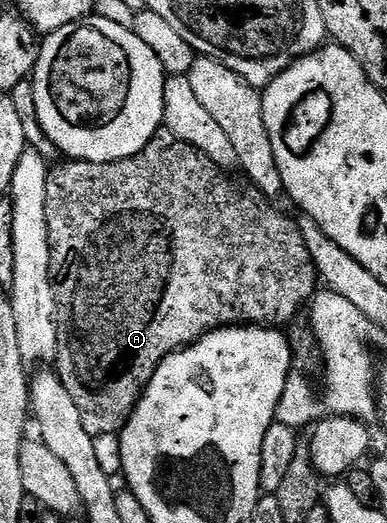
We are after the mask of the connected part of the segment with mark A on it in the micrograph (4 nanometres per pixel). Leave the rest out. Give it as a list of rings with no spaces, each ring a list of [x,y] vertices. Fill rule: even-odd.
[[[164,132],[164,133],[161,133],[161,134],[160,134],[160,135],[159,135],[159,136],[157,136],[157,137],[154,137],[154,138],[152,138],[152,139],[151,139],[151,140],[150,140],[150,144],[146,144],[146,148],[142,148],[142,152],[138,152],[138,153],[137,153],[137,154],[135,154],[135,155],[134,155],[134,157],[133,157],[133,158],[126,158],[126,159],[124,159],[124,161],[123,161],[123,162],[118,162],[118,163],[115,163],[115,162],[82,162],[82,161],[79,161],[79,160],[68,160],[68,161],[65,161],[65,163],[66,163],[66,164],[65,164],[65,166],[60,166],[60,165],[61,165],[61,164],[56,164],[56,165],[53,165],[53,166],[52,166],[52,167],[51,167],[51,170],[50,170],[50,173],[49,173],[49,175],[48,175],[48,183],[47,183],[47,184],[46,184],[46,220],[47,220],[47,221],[48,221],[48,239],[49,239],[49,240],[50,240],[50,280],[51,280],[51,281],[52,281],[52,291],[53,291],[53,292],[54,292],[54,300],[55,300],[55,301],[56,301],[56,327],[57,327],[57,328],[58,328],[58,332],[59,332],[59,333],[60,333],[60,334],[61,334],[61,335],[62,335],[62,336],[65,336],[65,338],[64,338],[64,339],[61,339],[61,342],[60,342],[60,350],[61,350],[61,351],[63,351],[63,353],[65,353],[65,352],[66,352],[66,353],[68,353],[68,359],[66,359],[66,360],[65,360],[65,362],[64,362],[64,363],[62,363],[62,362],[63,362],[63,361],[61,361],[61,362],[60,362],[60,363],[59,363],[59,366],[60,366],[60,365],[61,365],[61,366],[60,366],[60,367],[59,367],[59,366],[58,366],[58,373],[59,373],[59,375],[60,375],[60,378],[61,378],[61,379],[62,379],[62,380],[63,380],[63,381],[64,381],[64,387],[65,387],[65,388],[66,388],[66,392],[70,392],[70,396],[71,396],[71,397],[72,397],[72,399],[73,399],[73,400],[74,400],[74,404],[78,404],[78,412],[79,412],[79,413],[80,413],[80,415],[81,415],[81,416],[82,416],[82,428],[86,428],[86,432],[87,432],[87,433],[88,433],[88,434],[89,434],[89,436],[90,436],[90,437],[91,437],[91,438],[93,438],[93,439],[94,439],[94,438],[97,438],[97,437],[98,437],[98,436],[106,436],[106,435],[107,435],[107,434],[114,434],[114,435],[119,435],[119,433],[120,433],[120,431],[121,431],[121,430],[123,430],[123,429],[124,429],[124,424],[125,424],[125,421],[126,421],[126,420],[127,420],[127,419],[128,419],[128,417],[130,417],[130,415],[132,415],[132,412],[133,412],[133,410],[135,410],[135,408],[136,408],[136,404],[137,404],[137,402],[139,402],[139,400],[140,400],[140,395],[141,395],[141,394],[143,394],[143,392],[144,392],[144,390],[145,390],[145,389],[146,389],[146,387],[147,387],[147,386],[148,386],[148,385],[149,385],[149,384],[150,384],[150,380],[151,380],[151,379],[152,379],[152,377],[153,377],[153,376],[154,376],[154,372],[155,372],[155,371],[156,371],[156,369],[158,369],[158,367],[160,367],[160,365],[161,365],[161,364],[162,364],[162,360],[166,360],[166,359],[167,359],[167,358],[168,358],[168,357],[169,357],[169,356],[170,356],[170,355],[172,355],[172,354],[175,354],[175,353],[176,353],[176,351],[177,351],[177,350],[182,350],[182,349],[184,349],[184,347],[185,347],[185,346],[190,346],[190,345],[192,345],[192,343],[194,343],[194,342],[197,342],[197,340],[198,340],[198,339],[200,339],[200,338],[204,338],[204,337],[205,337],[205,336],[206,336],[206,335],[207,335],[207,334],[209,334],[209,333],[211,333],[211,331],[212,331],[212,330],[219,330],[219,329],[221,329],[221,328],[223,328],[223,327],[226,327],[226,326],[239,326],[239,325],[241,325],[241,324],[251,324],[251,325],[253,325],[253,326],[263,326],[263,327],[265,327],[265,328],[284,328],[284,327],[287,327],[287,325],[286,325],[286,324],[287,324],[287,322],[290,322],[290,321],[292,321],[292,320],[293,320],[293,319],[294,319],[294,318],[295,318],[295,316],[296,316],[296,313],[298,313],[298,312],[299,312],[299,310],[300,310],[300,309],[302,309],[302,308],[303,308],[303,306],[304,306],[304,309],[305,309],[305,307],[307,307],[307,306],[308,306],[308,305],[309,305],[309,303],[311,303],[311,301],[312,301],[312,299],[313,299],[313,298],[315,298],[315,297],[316,297],[316,295],[317,295],[317,293],[318,293],[318,275],[317,275],[317,273],[316,273],[316,265],[315,265],[315,264],[314,264],[314,260],[313,260],[313,259],[312,259],[312,257],[311,257],[311,256],[310,256],[310,248],[306,248],[306,240],[302,240],[302,232],[301,232],[301,231],[300,231],[300,224],[299,224],[299,221],[297,221],[297,219],[296,219],[296,218],[295,218],[295,217],[294,217],[294,218],[293,218],[293,219],[292,219],[292,218],[287,218],[287,216],[286,216],[286,215],[284,215],[284,214],[283,214],[283,212],[282,212],[282,211],[280,211],[280,210],[279,210],[279,208],[278,208],[278,207],[276,207],[276,204],[273,204],[273,203],[272,203],[272,202],[271,202],[271,201],[269,201],[269,199],[267,199],[267,198],[265,198],[265,197],[264,197],[264,195],[263,195],[263,194],[261,194],[261,193],[259,193],[259,192],[257,192],[257,191],[256,191],[256,190],[255,190],[255,189],[252,189],[252,188],[247,188],[247,189],[248,189],[248,190],[235,190],[235,188],[234,188],[234,187],[232,187],[232,186],[231,186],[231,184],[230,184],[230,183],[228,183],[228,177],[229,177],[229,175],[228,175],[228,174],[227,174],[227,173],[225,173],[225,171],[223,171],[223,170],[221,170],[221,169],[220,169],[220,167],[219,167],[219,166],[216,166],[216,165],[215,165],[215,164],[213,164],[213,163],[212,163],[212,162],[211,162],[211,161],[210,161],[210,160],[209,160],[209,159],[208,159],[208,158],[207,158],[207,156],[206,156],[206,155],[204,155],[204,154],[196,154],[196,155],[195,155],[195,157],[193,157],[193,154],[194,154],[194,151],[193,151],[193,149],[192,149],[192,147],[190,147],[190,146],[188,146],[188,145],[187,145],[187,144],[186,144],[186,143],[185,143],[185,142],[178,142],[178,141],[176,141],[176,139],[175,139],[175,138],[173,138],[173,137],[172,137],[172,135],[171,135],[171,134],[169,134],[169,133],[167,133],[167,132]],[[190,156],[191,156],[191,157],[193,157],[193,159],[194,159],[194,160],[193,160],[193,162],[192,162],[192,166],[193,166],[193,170],[192,170],[192,174],[172,174],[172,169],[174,169],[174,168],[175,168],[175,166],[176,166],[176,162],[184,162],[184,161],[186,161],[186,160],[187,160],[187,158],[188,158],[188,157],[190,157]]]

